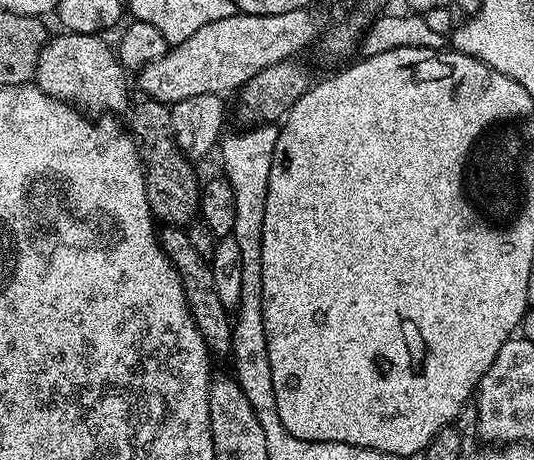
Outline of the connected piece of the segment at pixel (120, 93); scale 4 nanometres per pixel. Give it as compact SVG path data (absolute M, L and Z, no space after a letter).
M60 33L60 36L49 38L44 48L40 51L38 65L36 66L35 86L41 87L45 93L61 99L63 103L70 103L77 110L90 117L102 117L105 115L118 115L127 112L130 107L128 99L128 79L126 69L116 57L116 52L107 43L107 38L100 35L74 35L71 33Z

